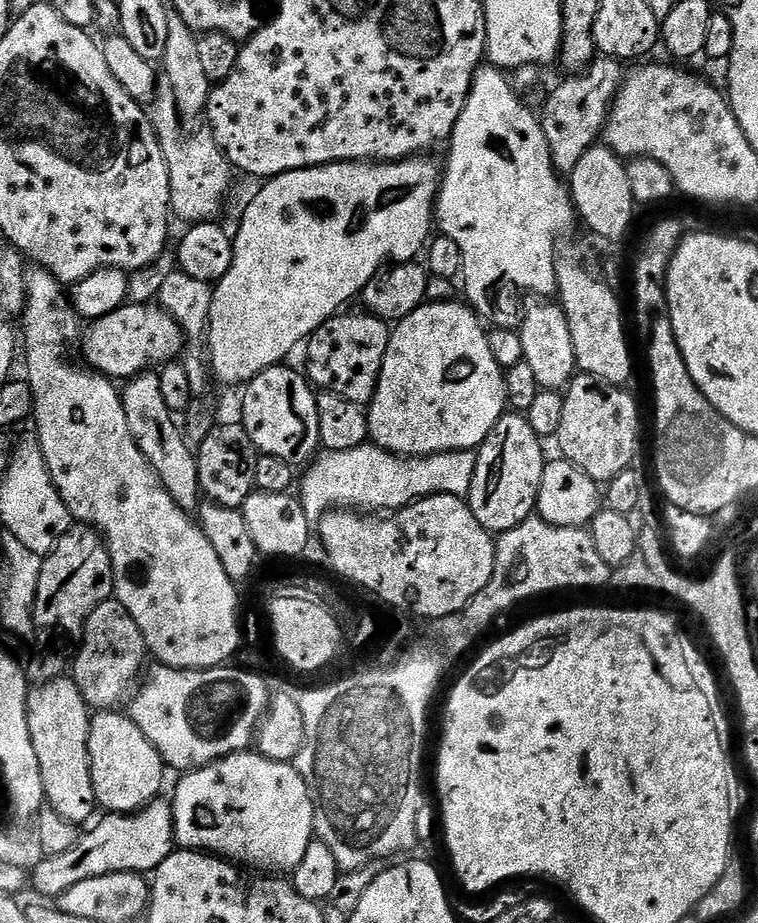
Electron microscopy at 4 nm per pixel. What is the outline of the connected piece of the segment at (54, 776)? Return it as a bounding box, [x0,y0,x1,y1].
[28,674,98,825]

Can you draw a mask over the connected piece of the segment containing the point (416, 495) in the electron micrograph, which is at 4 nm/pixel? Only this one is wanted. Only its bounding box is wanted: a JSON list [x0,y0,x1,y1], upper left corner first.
[298,442,476,525]

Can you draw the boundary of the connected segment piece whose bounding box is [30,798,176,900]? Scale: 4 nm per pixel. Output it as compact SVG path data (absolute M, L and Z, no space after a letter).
M154 799L138 812L104 814L101 817L76 843L66 850L42 857L44 859L31 869L30 886L42 895L39 897L54 900L86 878L98 878L111 872L151 874L174 851L174 814L167 799Z

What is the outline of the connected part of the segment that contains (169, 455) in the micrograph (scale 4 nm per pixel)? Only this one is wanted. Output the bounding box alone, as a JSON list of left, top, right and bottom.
[120,370,202,513]

